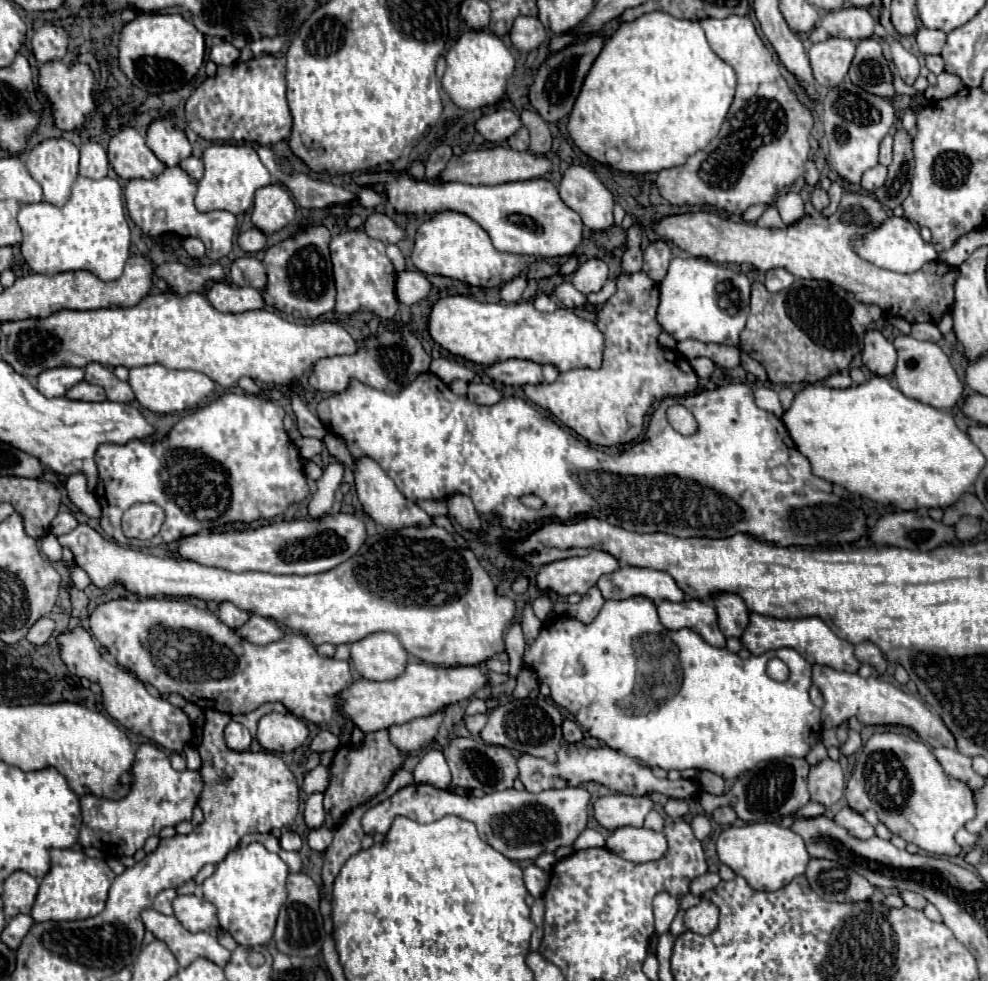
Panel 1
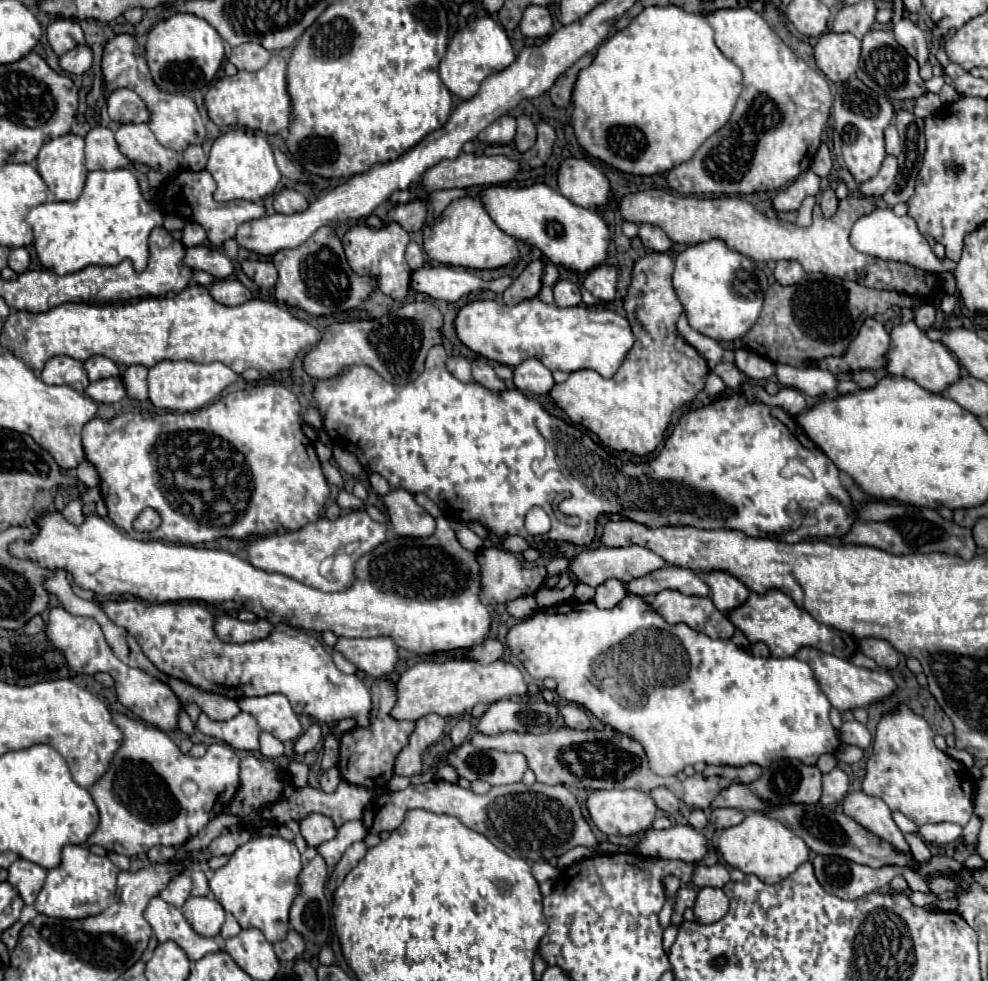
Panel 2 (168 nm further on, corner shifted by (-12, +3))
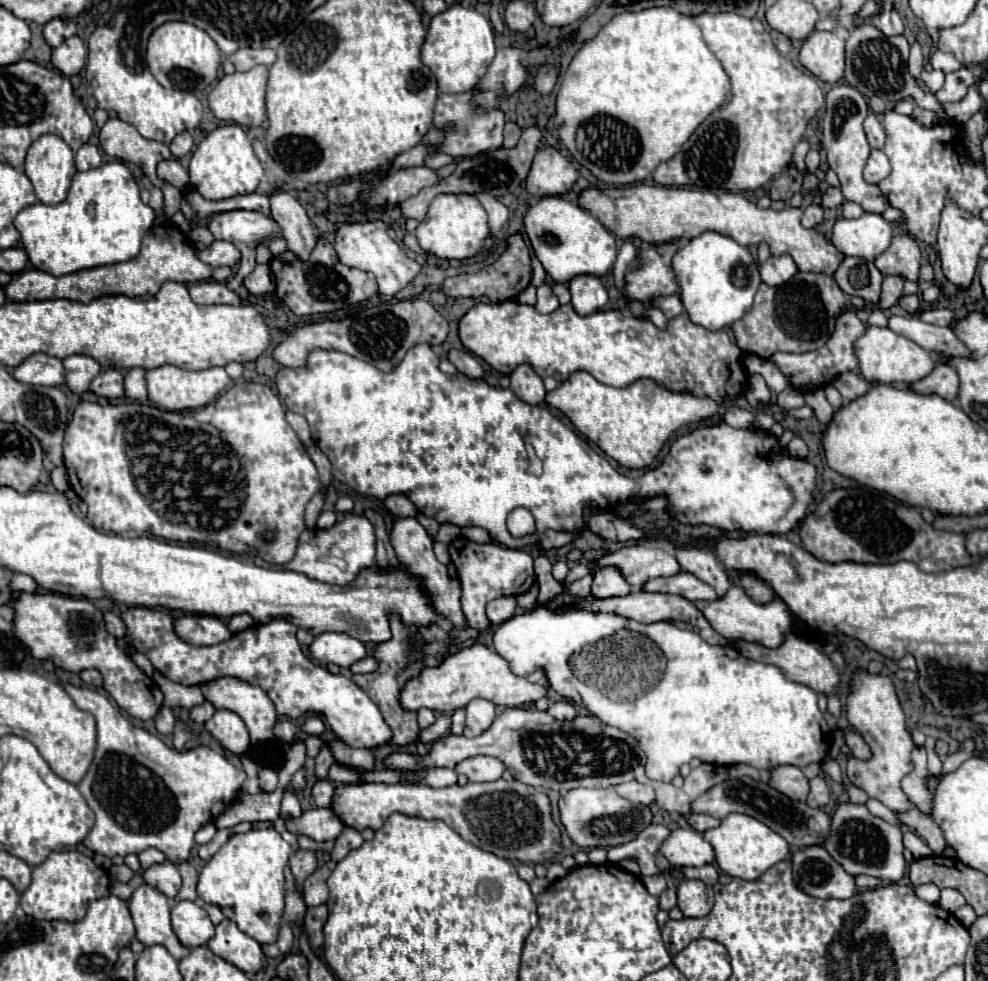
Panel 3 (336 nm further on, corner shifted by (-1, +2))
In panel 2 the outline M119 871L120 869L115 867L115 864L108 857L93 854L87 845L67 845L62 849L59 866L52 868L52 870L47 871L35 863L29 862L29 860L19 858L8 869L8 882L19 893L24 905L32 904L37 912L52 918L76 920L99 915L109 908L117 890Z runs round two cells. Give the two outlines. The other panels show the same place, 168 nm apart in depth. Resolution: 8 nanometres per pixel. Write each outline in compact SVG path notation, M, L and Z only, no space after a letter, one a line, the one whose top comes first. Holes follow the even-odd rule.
M67 845L62 849L59 866L48 870L34 907L52 918L76 920L99 915L113 902L119 871L108 857L93 854L87 845Z
M19 858L8 869L8 882L19 893L24 905L34 905L45 884L47 872L43 867Z

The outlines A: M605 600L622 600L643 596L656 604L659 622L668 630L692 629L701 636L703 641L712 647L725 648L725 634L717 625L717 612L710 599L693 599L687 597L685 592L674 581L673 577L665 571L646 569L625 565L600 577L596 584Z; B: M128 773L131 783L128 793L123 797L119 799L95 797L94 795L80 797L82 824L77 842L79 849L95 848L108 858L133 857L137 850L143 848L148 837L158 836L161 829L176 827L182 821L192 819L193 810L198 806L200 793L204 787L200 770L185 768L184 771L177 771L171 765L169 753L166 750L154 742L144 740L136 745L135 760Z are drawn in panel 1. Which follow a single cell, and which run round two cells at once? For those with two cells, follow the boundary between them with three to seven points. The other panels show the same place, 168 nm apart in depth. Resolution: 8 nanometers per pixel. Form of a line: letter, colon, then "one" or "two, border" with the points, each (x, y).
A: two, border (687, 597), (679, 601), (664, 599), (655, 603)
B: one

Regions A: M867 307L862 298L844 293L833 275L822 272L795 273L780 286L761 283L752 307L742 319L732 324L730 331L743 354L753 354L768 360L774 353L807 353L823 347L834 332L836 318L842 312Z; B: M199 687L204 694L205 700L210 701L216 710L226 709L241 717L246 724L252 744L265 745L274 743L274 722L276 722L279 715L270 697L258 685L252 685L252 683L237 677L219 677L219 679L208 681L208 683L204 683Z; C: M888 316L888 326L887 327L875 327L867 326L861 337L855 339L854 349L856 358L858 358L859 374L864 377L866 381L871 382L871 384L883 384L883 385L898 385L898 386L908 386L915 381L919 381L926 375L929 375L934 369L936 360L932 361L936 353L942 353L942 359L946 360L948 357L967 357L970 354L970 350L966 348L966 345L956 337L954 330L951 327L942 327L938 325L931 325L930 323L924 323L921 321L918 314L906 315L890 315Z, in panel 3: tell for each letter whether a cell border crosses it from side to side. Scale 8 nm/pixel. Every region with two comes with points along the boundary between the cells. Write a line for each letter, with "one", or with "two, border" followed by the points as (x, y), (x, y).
A: one
B: one
C: two, border (886, 328), (890, 328), (913, 340), (934, 355)

